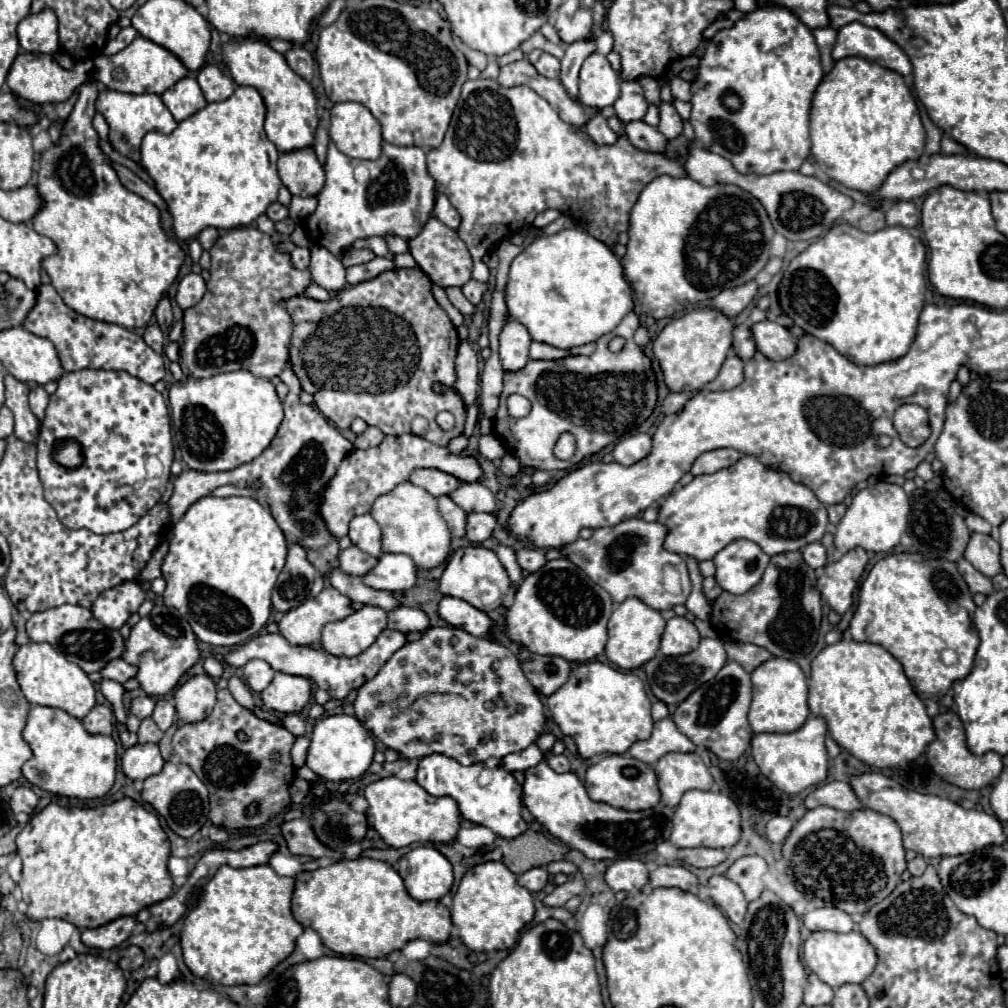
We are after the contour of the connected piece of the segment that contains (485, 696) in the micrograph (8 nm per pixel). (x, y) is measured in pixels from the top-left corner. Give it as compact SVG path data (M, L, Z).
M454 626L428 628L418 640L396 650L378 674L358 688L354 712L380 742L404 758L424 758L438 752L464 766L520 752L536 742L544 728L544 706L536 688L524 676L518 658L502 644L476 638Z

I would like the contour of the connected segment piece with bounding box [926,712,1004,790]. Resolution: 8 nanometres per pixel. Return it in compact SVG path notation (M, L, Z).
M956 712L938 714L934 718L934 730L936 730L936 740L930 742L930 746L926 750L926 756L928 756L928 762L930 762L932 770L940 778L944 778L946 782L956 784L960 788L976 790L976 788L984 788L984 786L992 784L1000 776L1000 772L1004 768L1000 754L996 754L996 752L988 752L988 754L982 754L982 756L972 754L968 750L968 746L966 746L964 726L962 726L962 722L960 722Z

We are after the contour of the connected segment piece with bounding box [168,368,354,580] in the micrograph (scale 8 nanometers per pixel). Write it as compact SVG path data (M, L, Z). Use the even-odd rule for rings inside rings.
M286 368L280 374L280 380L288 386L288 396L282 402L284 420L270 448L266 448L252 462L242 464L228 472L198 472L188 468L180 476L176 476L174 492L168 500L170 516L172 516L172 524L168 524L168 530L172 530L172 526L184 516L184 512L196 500L200 500L202 496L208 496L208 492L212 492L222 484L232 484L238 488L260 486L268 498L268 506L274 520L286 534L286 542L300 544L306 550L310 564L326 580L328 572L332 572L332 568L338 568L340 546L338 546L338 540L328 532L324 518L320 516L320 496L328 480L332 480L332 476L336 474L344 456L354 450L354 444L346 440L314 406L304 406L298 402L302 388L290 368Z

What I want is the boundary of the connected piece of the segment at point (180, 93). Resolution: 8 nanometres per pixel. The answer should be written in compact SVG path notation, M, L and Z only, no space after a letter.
M186 76L186 78L178 80L176 86L168 88L162 94L162 100L168 106L168 110L172 112L176 122L186 120L188 116L192 116L194 112L198 112L206 106L206 98L194 76Z

